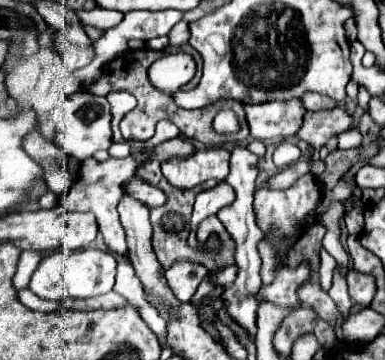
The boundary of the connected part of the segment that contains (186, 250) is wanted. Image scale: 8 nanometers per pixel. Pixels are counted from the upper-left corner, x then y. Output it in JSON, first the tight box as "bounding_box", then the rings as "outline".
{"bounding_box":[136,174,234,270],"outline":[[[136,174],[138,178],[146,180],[148,184],[160,188],[166,192],[166,204],[160,206],[160,208],[154,208],[150,210],[150,222],[152,222],[152,228],[154,228],[154,236],[152,236],[152,246],[154,246],[154,252],[158,256],[158,262],[162,264],[162,268],[170,268],[170,264],[174,264],[174,260],[198,260],[202,262],[208,270],[212,268],[226,268],[226,266],[232,266],[234,264],[234,240],[230,240],[230,250],[222,252],[222,254],[216,254],[216,264],[214,264],[214,254],[200,254],[196,256],[196,252],[186,244],[186,238],[190,234],[190,214],[192,214],[192,204],[194,204],[194,196],[200,192],[200,188],[192,188],[192,190],[178,190],[174,186],[170,186],[166,182],[166,178],[160,174]]]}

